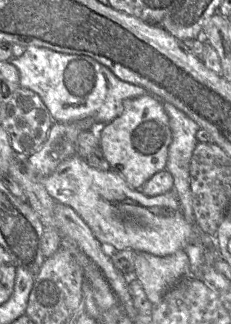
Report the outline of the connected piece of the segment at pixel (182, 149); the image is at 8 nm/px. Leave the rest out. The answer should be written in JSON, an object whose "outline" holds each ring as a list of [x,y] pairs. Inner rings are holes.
{"outline":[[[156,97],[162,104],[172,132],[172,141],[168,148],[166,169],[173,177],[173,190],[178,198],[182,214],[186,221],[194,224],[190,188],[190,162],[198,143],[196,132],[199,125],[184,112],[161,97]]]}

